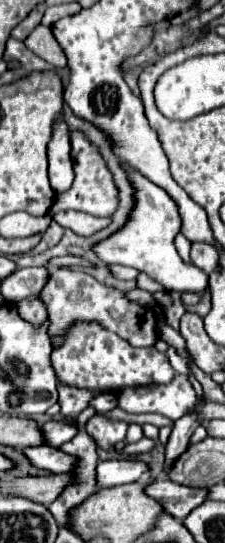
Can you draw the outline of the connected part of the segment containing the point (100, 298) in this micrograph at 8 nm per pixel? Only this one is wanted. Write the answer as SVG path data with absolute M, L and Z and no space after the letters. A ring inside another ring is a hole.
M71 268L51 270L49 278L47 278L43 290L37 294L37 298L43 300L43 304L47 308L47 316L49 316L47 332L49 332L49 340L51 340L53 348L63 344L71 326L75 326L77 322L95 322L95 320L103 328L107 328L109 332L115 332L119 338L123 338L125 342L129 342L135 348L155 346L155 342L159 340L157 318L151 308L145 308L137 302L127 300L125 292L111 288L107 284L101 284L93 276L89 276L81 270L71 270ZM77 292L81 292L81 294Z

